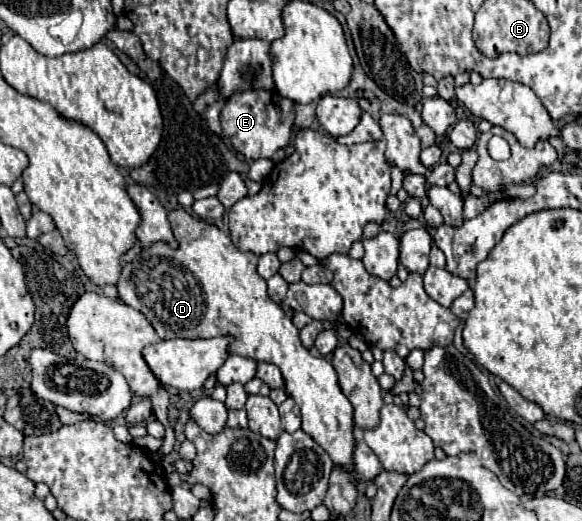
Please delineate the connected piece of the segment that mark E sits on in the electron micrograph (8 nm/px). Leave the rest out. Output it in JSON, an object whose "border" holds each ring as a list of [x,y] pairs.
{"border":[[[251,90],[243,94],[233,94],[227,98],[221,110],[221,128],[225,138],[241,152],[247,160],[271,158],[279,148],[285,148],[291,140],[291,126],[295,120],[293,102],[287,98],[279,98],[279,94],[265,90]]]}

